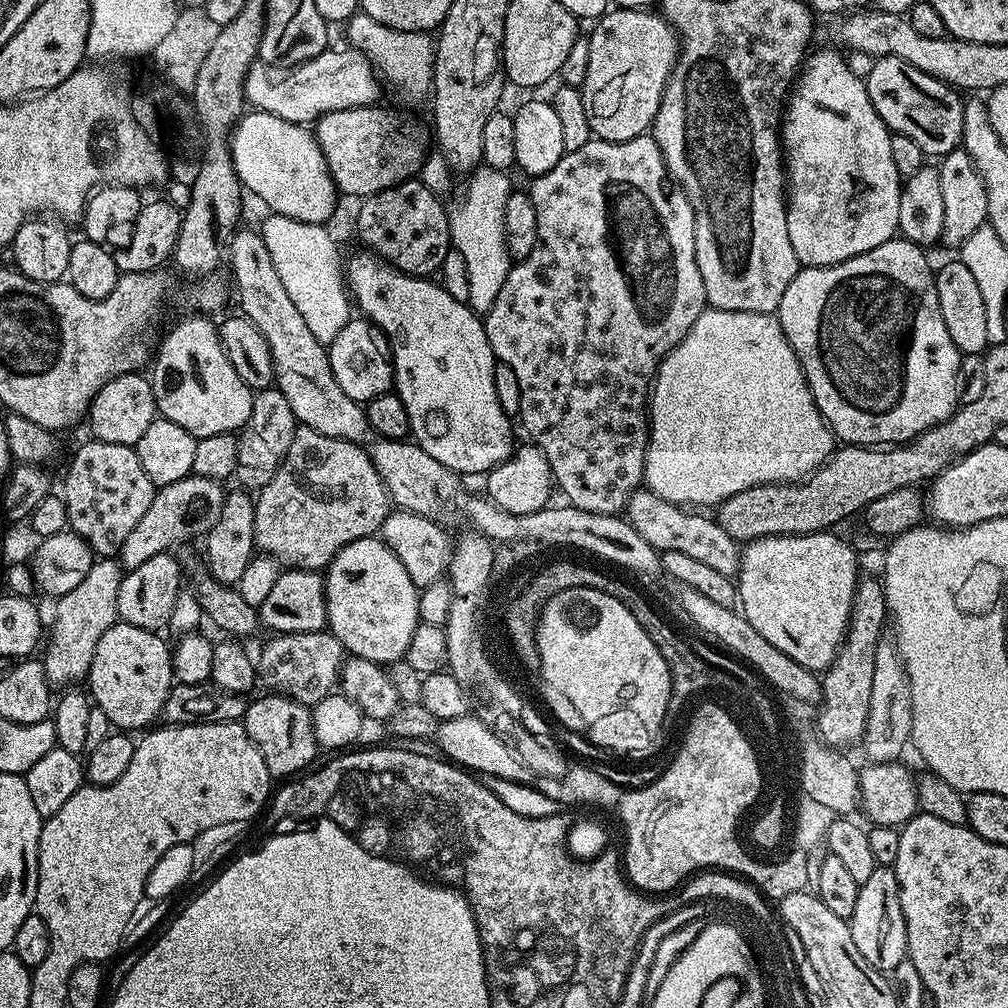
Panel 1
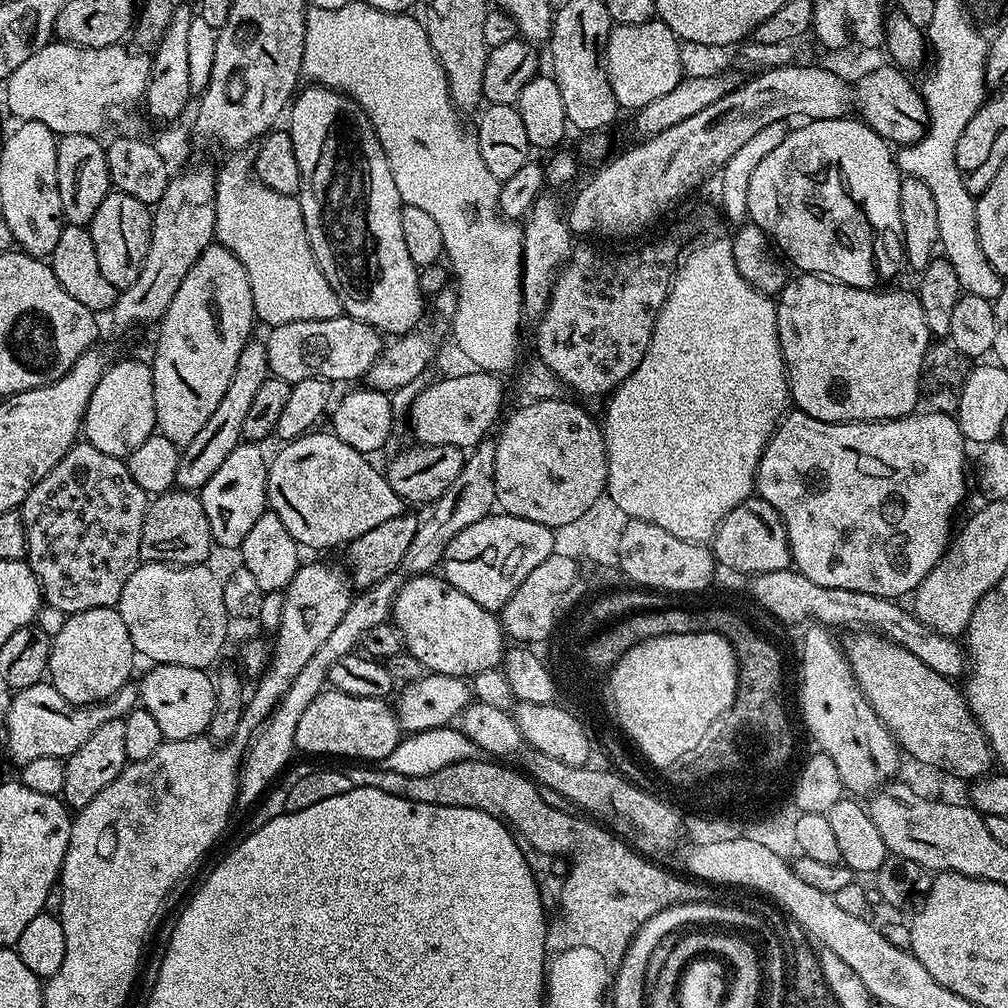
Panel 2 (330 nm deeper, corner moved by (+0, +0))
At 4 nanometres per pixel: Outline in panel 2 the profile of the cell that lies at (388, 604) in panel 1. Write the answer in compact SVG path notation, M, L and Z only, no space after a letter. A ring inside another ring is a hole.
M443 575L411 576L396 595L391 619L402 634L405 649L418 658L418 662L422 662L429 673L471 678L482 670L501 667L506 651L506 629L500 623L497 613L487 612L478 606L478 602L474 602L474 598L466 598L466 594L462 594L462 590L444 579Z

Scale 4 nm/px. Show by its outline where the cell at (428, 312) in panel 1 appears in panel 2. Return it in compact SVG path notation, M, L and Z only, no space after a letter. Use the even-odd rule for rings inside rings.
M308 86L308 89L304 93L302 92L291 101L290 116L292 112L292 125L287 125L286 131L292 137L294 158L296 159L296 165L300 168L301 185L298 189L298 199L302 210L302 218L306 222L306 234L312 247L312 253L322 270L322 274L326 274L326 282L330 282L334 294L338 294L341 309L347 315L374 326L381 334L399 338L404 333L413 331L423 321L420 319L424 316L424 292L420 289L421 269L417 268L414 258L410 258L410 254L406 251L406 241L402 234L402 210L404 204L398 194L398 186L394 186L394 174L390 170L390 162L378 142L376 131L366 114L366 110L362 110L362 106L357 100L352 99L347 92L338 92L334 88L325 88L323 86Z

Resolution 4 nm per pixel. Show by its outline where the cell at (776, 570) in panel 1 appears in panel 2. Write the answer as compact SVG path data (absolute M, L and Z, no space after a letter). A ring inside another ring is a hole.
M856 630L849 636L852 637L848 644L846 640L846 655L856 686L870 702L876 717L887 726L889 734L907 755L918 758L927 765L941 767L969 782L985 775L991 769L988 767L993 767L992 747L988 744L986 734L974 718L963 691L959 687L955 688L952 685L955 683L949 677L930 670L922 658L914 658L914 654L910 654L910 650L901 644L885 639L871 630Z

